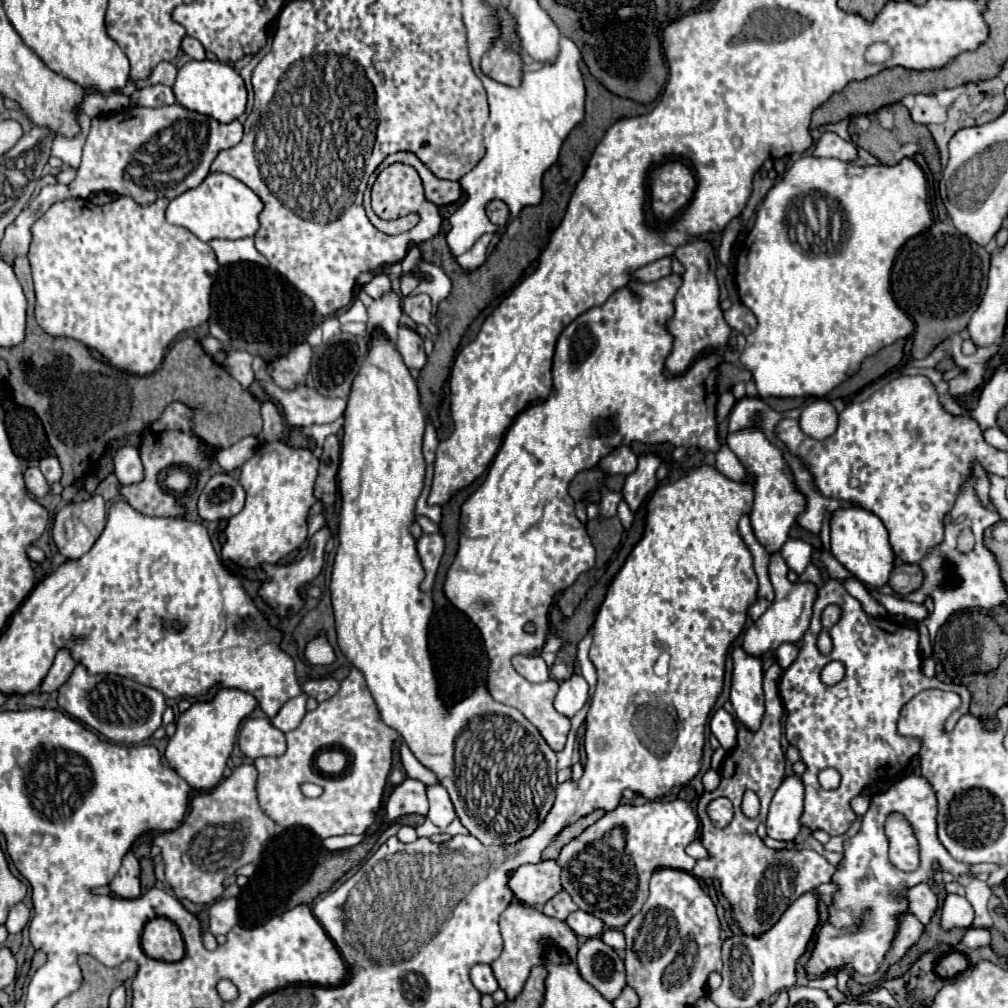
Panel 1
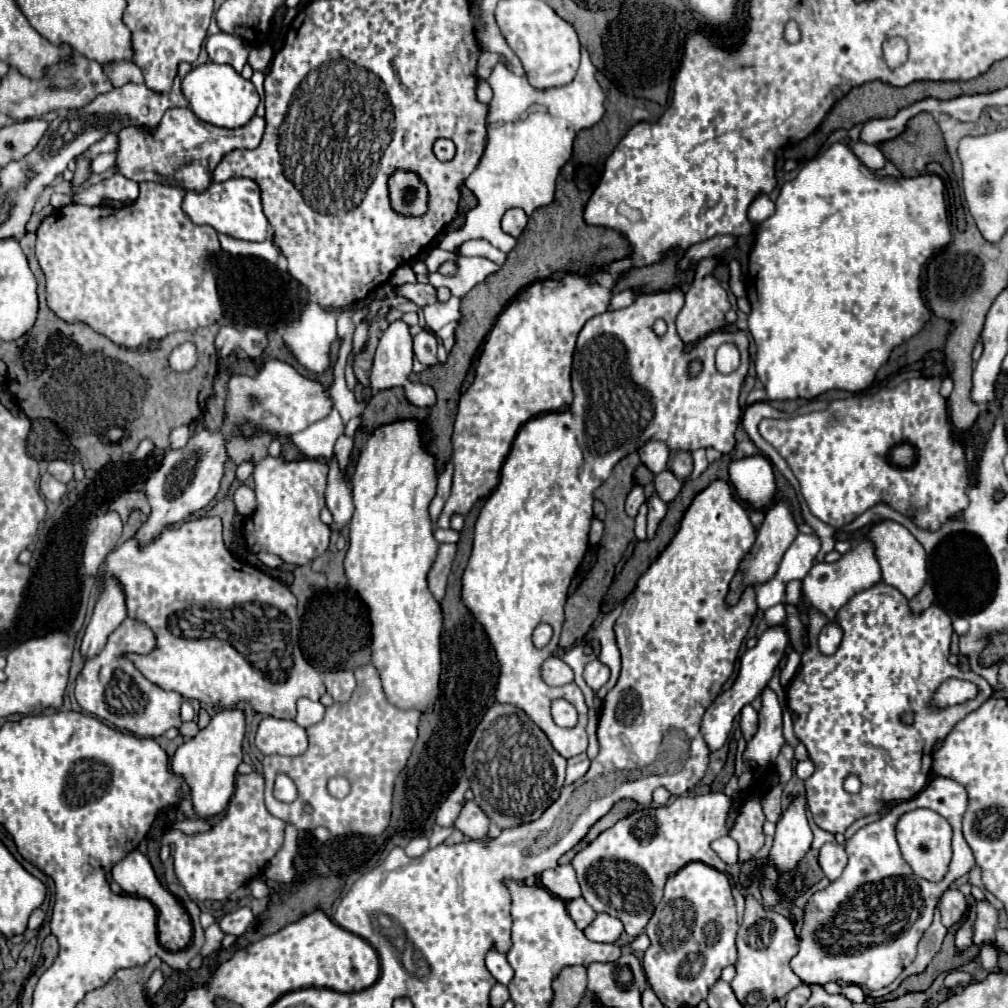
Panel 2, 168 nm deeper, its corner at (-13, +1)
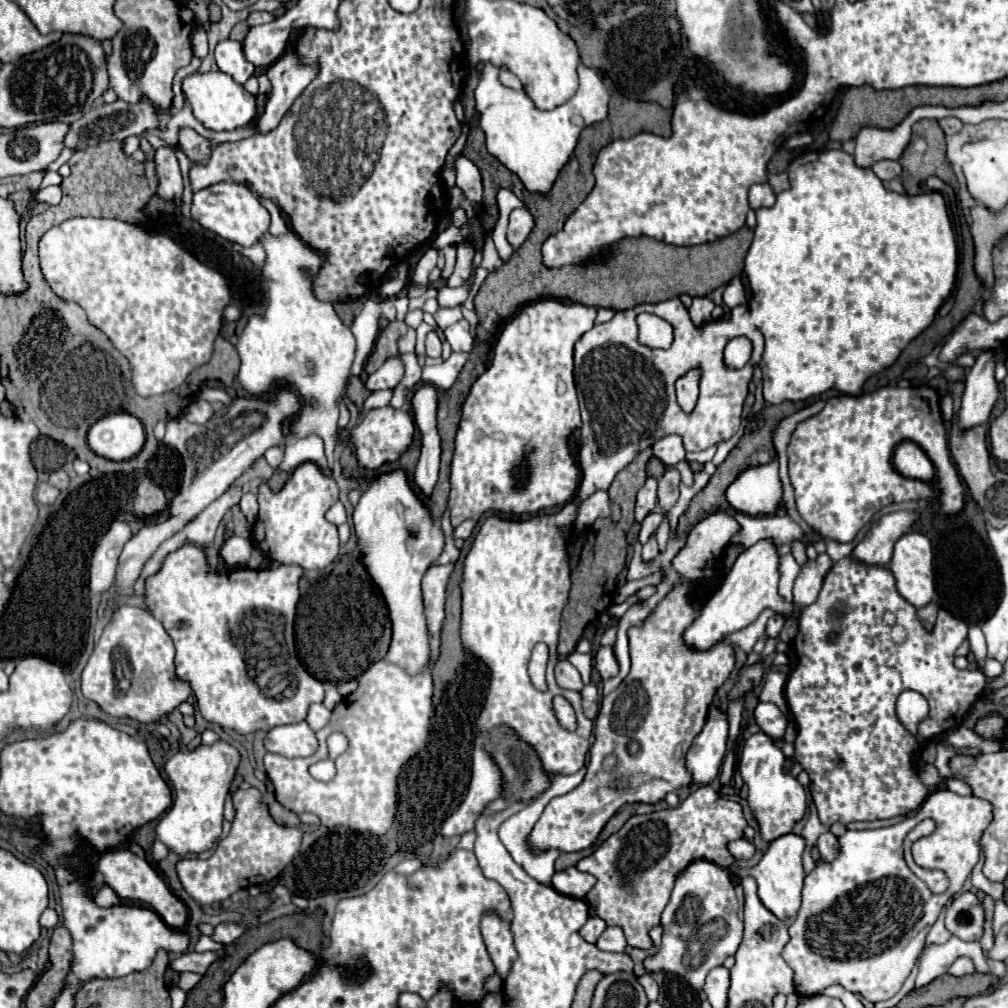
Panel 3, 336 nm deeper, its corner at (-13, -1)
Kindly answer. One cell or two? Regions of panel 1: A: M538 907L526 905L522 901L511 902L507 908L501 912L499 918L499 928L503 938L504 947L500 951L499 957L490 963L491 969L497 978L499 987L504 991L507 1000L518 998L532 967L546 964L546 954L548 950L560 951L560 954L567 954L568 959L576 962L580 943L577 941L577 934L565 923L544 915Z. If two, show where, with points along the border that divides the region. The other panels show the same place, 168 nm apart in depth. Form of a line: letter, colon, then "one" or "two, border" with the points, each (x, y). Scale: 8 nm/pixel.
A: one

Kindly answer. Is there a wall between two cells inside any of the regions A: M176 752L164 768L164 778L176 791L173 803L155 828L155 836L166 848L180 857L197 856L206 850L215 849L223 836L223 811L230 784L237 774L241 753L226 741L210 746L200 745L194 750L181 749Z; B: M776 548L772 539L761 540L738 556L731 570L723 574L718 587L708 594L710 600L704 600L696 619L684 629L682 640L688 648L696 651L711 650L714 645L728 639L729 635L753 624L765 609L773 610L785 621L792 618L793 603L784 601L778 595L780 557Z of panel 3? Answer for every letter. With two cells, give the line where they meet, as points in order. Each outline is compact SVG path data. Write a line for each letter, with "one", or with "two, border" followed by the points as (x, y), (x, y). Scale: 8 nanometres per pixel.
A: one
B: one

